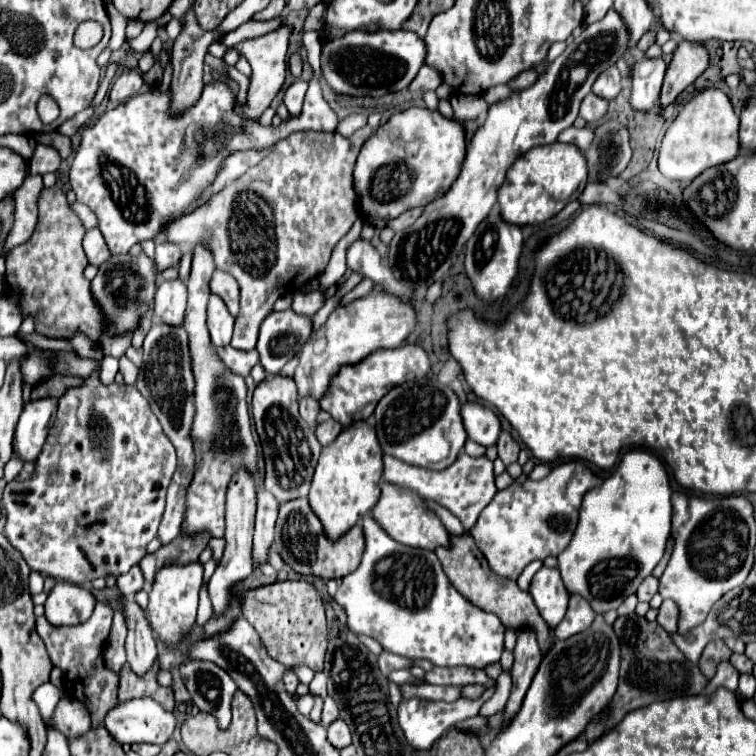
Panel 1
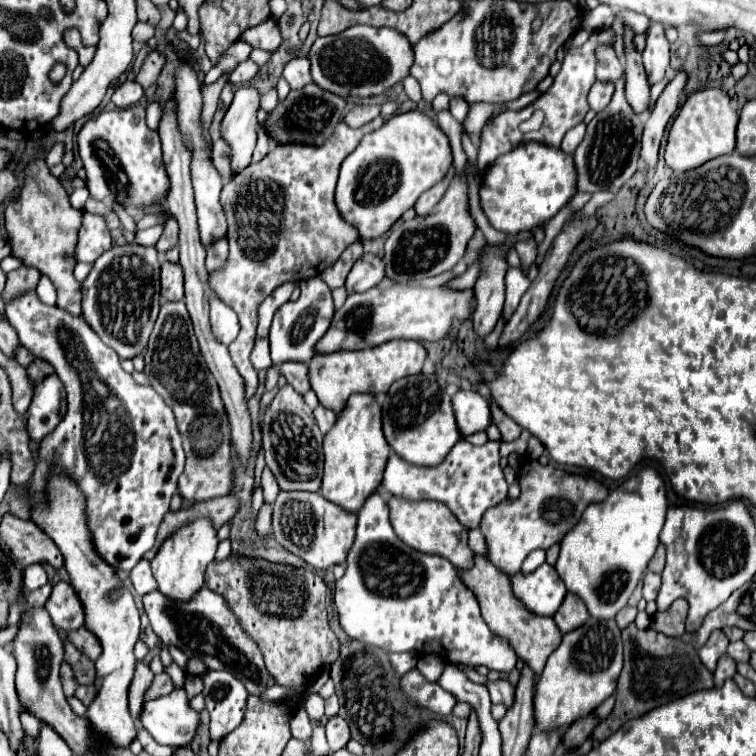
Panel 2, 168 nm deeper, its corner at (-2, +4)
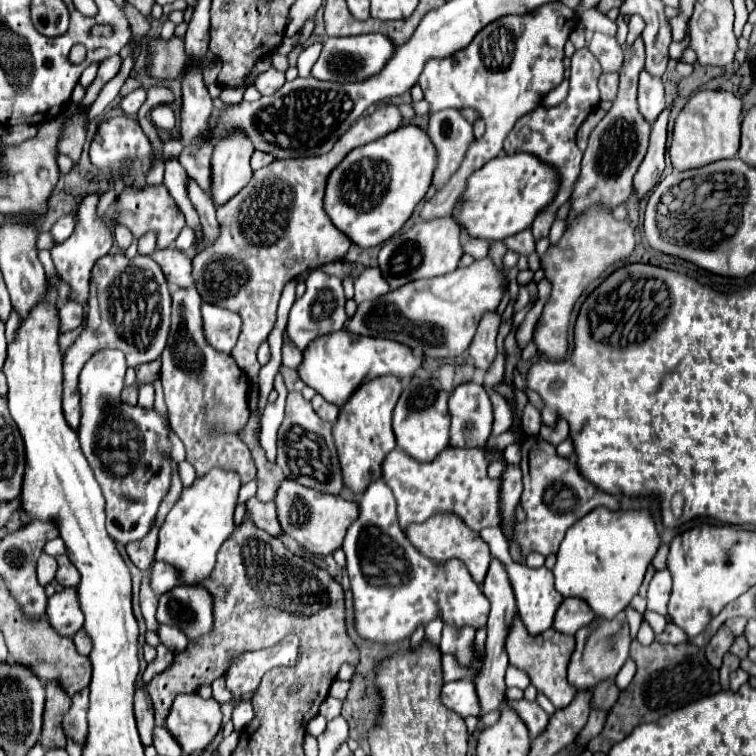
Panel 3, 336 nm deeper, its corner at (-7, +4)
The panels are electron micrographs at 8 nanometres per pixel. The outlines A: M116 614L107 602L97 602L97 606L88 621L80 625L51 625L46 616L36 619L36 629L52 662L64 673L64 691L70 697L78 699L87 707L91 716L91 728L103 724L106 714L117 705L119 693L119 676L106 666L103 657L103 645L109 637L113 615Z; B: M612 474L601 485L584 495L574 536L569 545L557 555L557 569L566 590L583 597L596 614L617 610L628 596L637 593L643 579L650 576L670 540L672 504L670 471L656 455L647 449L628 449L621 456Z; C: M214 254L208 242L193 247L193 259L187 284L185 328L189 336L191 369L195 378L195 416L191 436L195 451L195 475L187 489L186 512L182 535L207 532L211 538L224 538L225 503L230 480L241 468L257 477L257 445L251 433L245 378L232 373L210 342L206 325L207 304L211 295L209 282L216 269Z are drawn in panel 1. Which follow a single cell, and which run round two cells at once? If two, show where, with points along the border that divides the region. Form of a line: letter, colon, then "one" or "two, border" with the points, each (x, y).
A: one
B: one
C: one

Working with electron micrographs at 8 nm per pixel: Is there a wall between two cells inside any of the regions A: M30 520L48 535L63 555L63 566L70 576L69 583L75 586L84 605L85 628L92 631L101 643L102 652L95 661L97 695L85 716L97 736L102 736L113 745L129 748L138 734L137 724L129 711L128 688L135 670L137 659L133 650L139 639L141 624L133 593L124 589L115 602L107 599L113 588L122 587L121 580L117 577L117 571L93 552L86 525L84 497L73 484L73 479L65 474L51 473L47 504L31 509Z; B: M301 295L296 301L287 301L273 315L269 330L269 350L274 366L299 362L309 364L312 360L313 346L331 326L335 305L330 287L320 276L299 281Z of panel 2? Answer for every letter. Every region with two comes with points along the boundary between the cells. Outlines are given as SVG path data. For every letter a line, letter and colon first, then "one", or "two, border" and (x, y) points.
A: one
B: one

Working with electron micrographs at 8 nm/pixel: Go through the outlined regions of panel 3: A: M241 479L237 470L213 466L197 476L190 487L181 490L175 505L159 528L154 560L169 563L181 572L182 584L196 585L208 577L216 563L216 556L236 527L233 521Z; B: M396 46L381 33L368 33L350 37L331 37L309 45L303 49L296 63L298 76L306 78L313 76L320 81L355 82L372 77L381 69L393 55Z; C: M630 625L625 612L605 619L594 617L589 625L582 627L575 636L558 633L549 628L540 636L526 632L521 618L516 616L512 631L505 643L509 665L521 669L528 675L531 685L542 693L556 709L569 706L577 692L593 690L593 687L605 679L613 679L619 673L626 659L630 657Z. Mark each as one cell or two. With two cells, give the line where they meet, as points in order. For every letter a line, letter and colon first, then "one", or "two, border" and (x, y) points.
A: one
B: two, border (324, 40), (320, 53), (310, 68), (311, 75)
C: two, border (574, 636), (575, 646), (567, 666), (567, 679), (578, 691)

